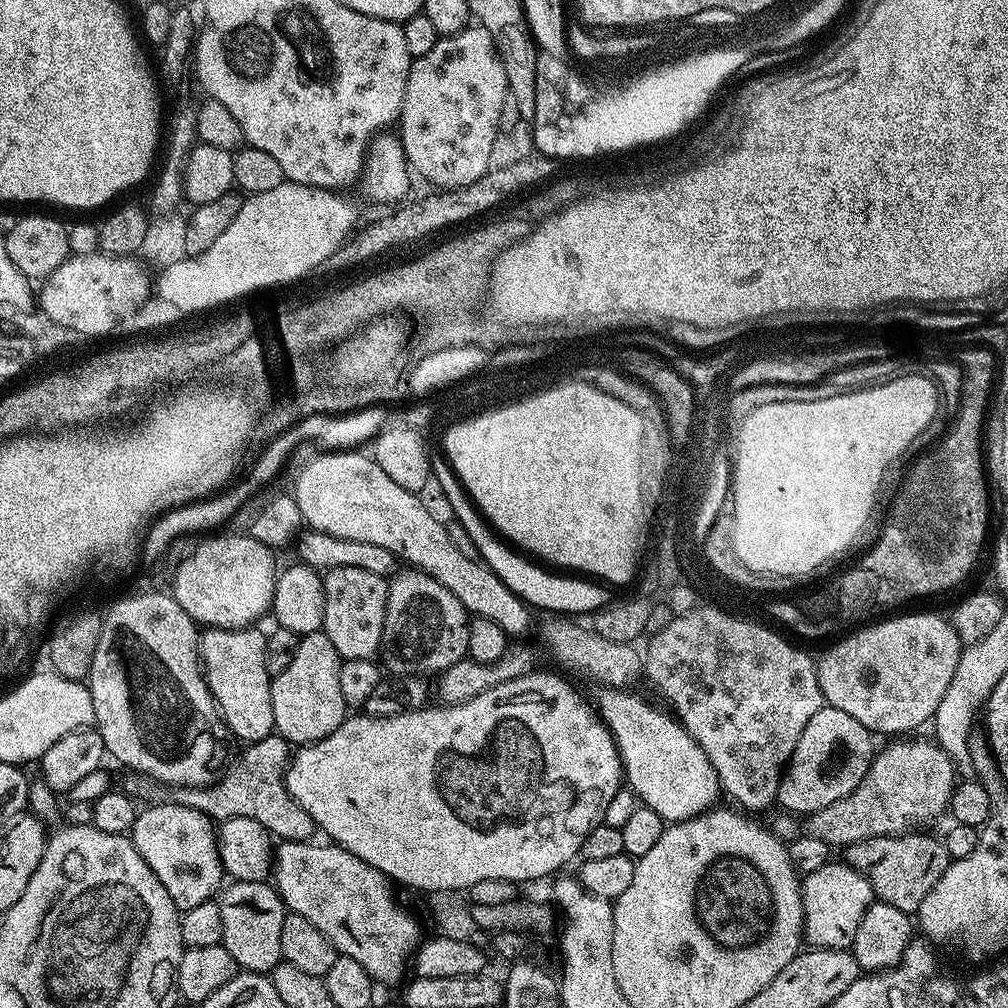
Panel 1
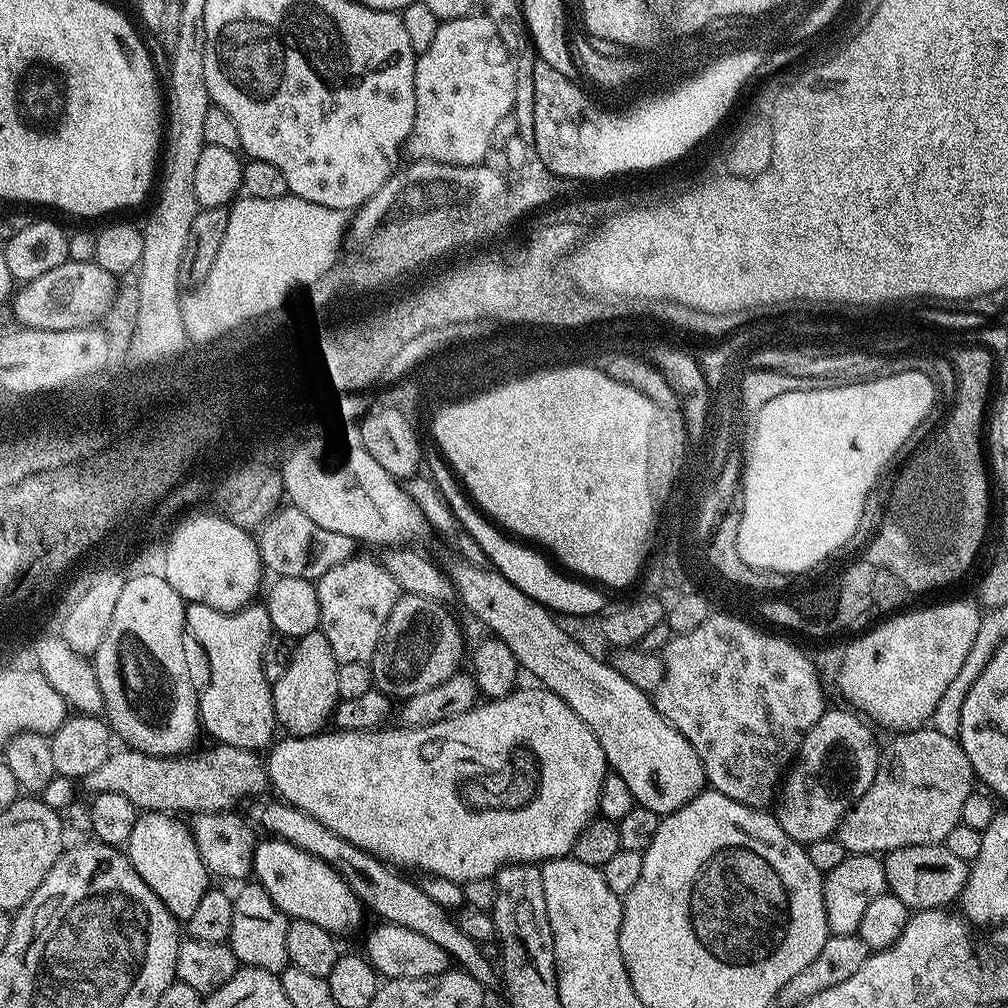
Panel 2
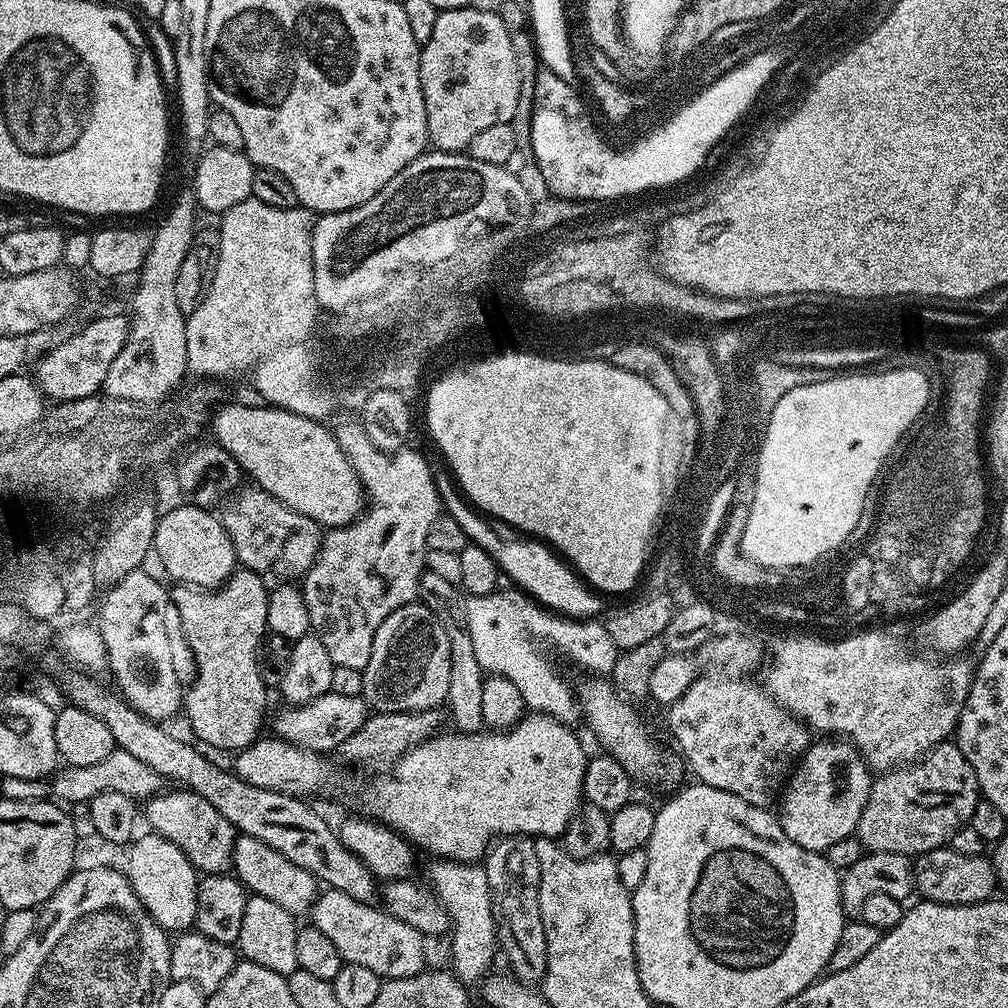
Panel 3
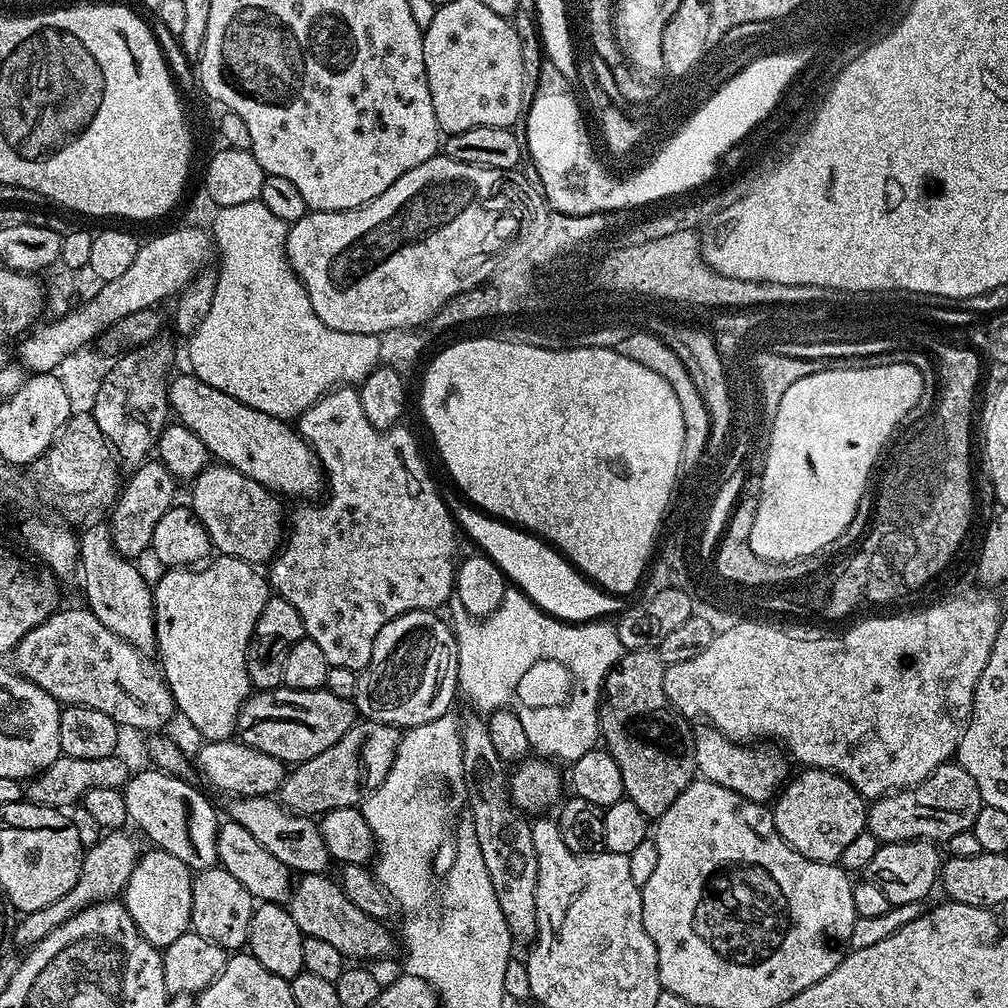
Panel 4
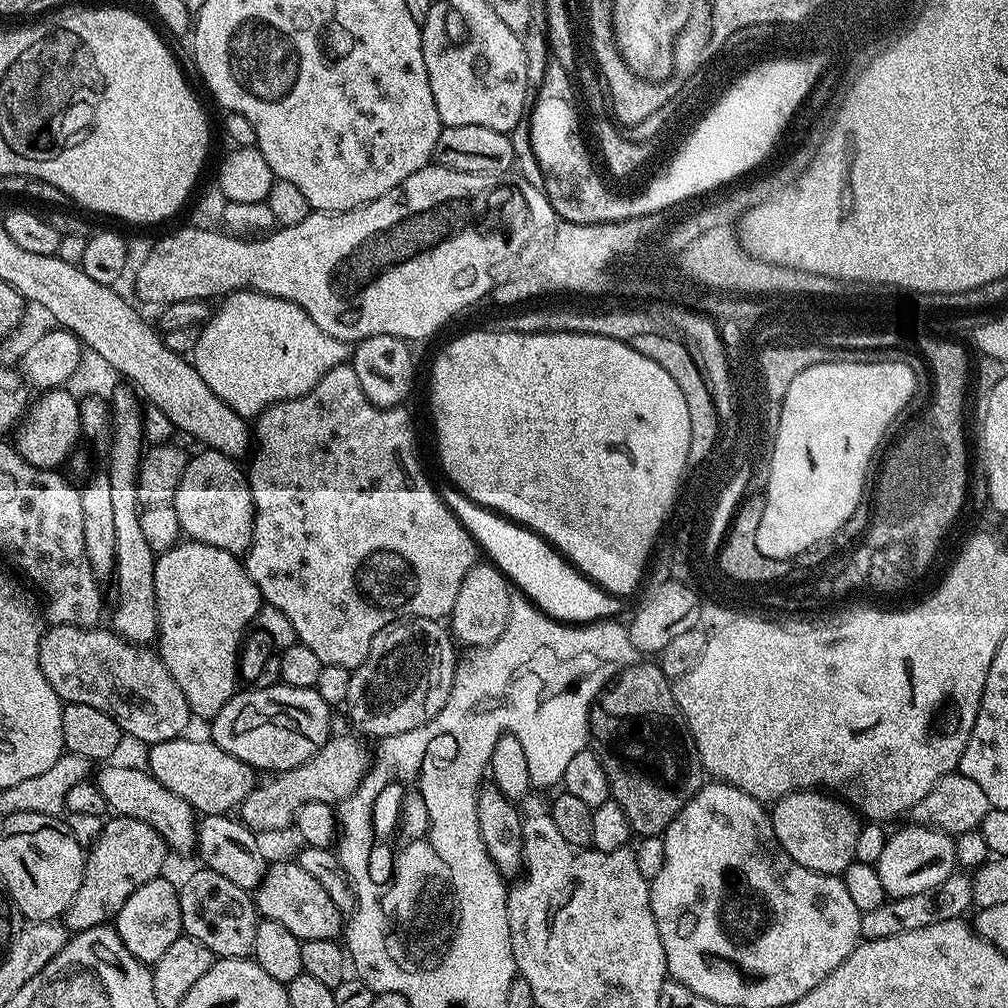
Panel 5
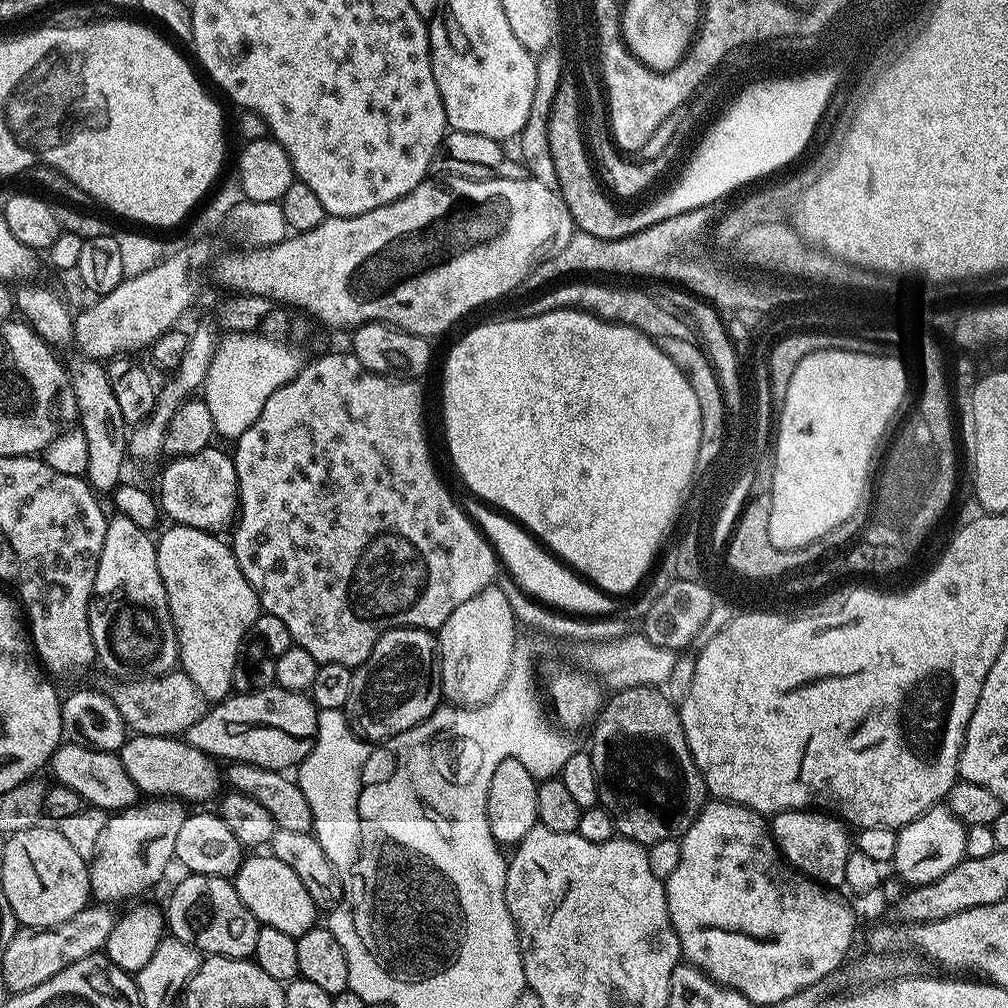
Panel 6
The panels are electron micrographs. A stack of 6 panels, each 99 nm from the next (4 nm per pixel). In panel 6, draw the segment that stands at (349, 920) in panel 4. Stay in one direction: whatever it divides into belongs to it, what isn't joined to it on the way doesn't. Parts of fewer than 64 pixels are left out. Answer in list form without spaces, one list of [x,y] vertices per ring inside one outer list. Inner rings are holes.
[[[260,854],[249,855],[234,877],[238,898],[242,898],[246,910],[250,910],[250,914],[254,914],[254,918],[259,920],[263,927],[282,930],[282,934],[294,937],[317,927],[316,902],[310,896],[310,890],[306,890],[306,886],[302,884],[302,878],[298,878],[298,874],[294,874],[294,870],[290,870],[290,866],[286,866],[286,862],[282,862],[276,856],[256,855]]]

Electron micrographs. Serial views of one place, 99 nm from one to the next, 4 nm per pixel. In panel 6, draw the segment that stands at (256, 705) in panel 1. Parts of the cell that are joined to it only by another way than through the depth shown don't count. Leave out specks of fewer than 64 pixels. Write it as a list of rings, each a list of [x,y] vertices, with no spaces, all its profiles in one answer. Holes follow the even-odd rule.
[[[185,524],[168,527],[172,528],[156,540],[156,557],[176,627],[178,664],[190,682],[198,686],[205,701],[223,702],[233,691],[232,679],[236,668],[238,672],[242,645],[252,624],[262,615],[260,599],[246,582],[246,574],[242,574],[231,547],[225,541],[223,544],[219,535]]]

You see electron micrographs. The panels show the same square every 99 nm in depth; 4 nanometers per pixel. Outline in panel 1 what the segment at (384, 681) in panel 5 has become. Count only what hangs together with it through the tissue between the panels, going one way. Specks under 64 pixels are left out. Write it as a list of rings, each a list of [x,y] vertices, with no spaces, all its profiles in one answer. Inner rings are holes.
[[[419,570],[404,571],[408,572],[393,575],[388,585],[380,652],[388,655],[388,668],[396,678],[424,678],[427,672],[445,672],[468,656],[470,613],[434,578]]]

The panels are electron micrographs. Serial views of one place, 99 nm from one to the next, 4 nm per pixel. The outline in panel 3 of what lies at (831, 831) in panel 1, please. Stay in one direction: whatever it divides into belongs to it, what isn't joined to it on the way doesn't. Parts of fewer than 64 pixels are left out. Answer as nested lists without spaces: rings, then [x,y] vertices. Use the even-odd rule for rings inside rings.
[[[937,744],[923,758],[907,766],[893,768],[873,779],[870,798],[866,798],[866,806],[862,810],[862,818],[858,818],[854,835],[869,852],[902,854],[912,858],[919,853],[945,847],[953,834],[971,821],[974,806],[980,799],[982,797],[978,778],[975,777],[973,766],[970,766],[958,744]]]

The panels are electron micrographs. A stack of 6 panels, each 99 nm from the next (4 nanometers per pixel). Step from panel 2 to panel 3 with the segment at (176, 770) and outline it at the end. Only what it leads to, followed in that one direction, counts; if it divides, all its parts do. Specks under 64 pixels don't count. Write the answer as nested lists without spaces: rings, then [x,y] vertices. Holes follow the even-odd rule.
[[[115,747],[110,754],[106,754],[106,758],[102,758],[102,762],[94,762],[90,766],[61,767],[51,777],[50,792],[57,801],[68,806],[87,804],[98,794],[106,794],[106,790],[126,794],[126,798],[137,802],[147,802],[149,798],[161,791],[160,784],[162,784],[162,777],[154,770],[150,770],[150,766],[134,758],[134,754],[126,754],[126,750]]]

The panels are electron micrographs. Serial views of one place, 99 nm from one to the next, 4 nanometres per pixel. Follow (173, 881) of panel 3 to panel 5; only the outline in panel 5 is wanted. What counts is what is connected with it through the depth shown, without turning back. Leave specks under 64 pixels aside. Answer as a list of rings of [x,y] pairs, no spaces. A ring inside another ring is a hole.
[[[157,878],[146,882],[146,886],[138,886],[138,890],[134,890],[130,898],[126,898],[126,906],[122,906],[114,921],[116,932],[122,938],[126,950],[130,950],[134,958],[149,966],[155,964],[158,958],[162,958],[162,954],[166,954],[166,949],[184,930],[177,885],[172,885],[164,879]]]

